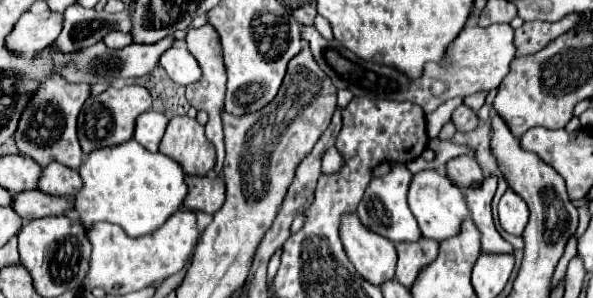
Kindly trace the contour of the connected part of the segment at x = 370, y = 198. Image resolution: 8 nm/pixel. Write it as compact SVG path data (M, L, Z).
M401 163L391 165L391 171L385 177L375 177L369 183L369 187L365 189L365 195L357 207L361 223L365 223L367 229L371 229L373 233L379 233L381 237L389 239L395 245L405 243L405 241L419 241L423 237L417 221L415 221L415 215L411 213L409 203L407 203L407 191L409 191L411 179L413 179L413 173L405 165L401 165Z

